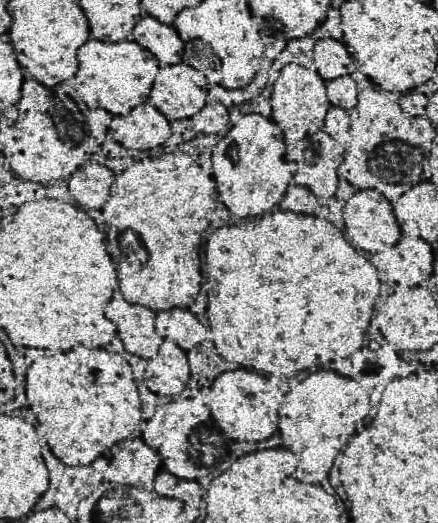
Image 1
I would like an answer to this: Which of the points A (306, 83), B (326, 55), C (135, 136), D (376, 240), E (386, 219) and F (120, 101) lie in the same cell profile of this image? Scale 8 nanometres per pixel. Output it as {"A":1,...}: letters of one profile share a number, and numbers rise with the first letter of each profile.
{"A":1,"B":2,"C":3,"D":4,"E":4,"F":5}

